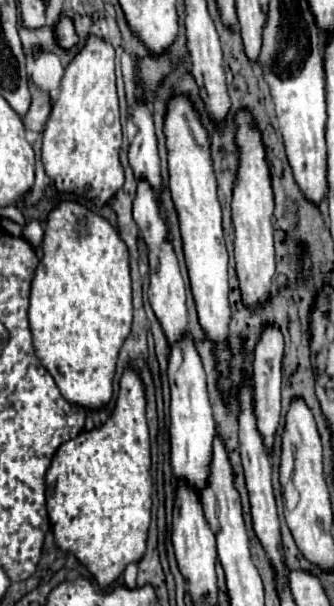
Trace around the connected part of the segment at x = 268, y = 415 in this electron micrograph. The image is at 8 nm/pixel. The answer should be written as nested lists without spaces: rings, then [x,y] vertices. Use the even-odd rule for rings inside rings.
[[[267,328],[261,340],[255,346],[253,370],[251,370],[251,384],[253,384],[253,414],[257,422],[257,430],[263,438],[263,446],[269,456],[273,456],[273,442],[275,432],[279,426],[281,414],[281,358],[283,358],[283,336],[277,328]]]

